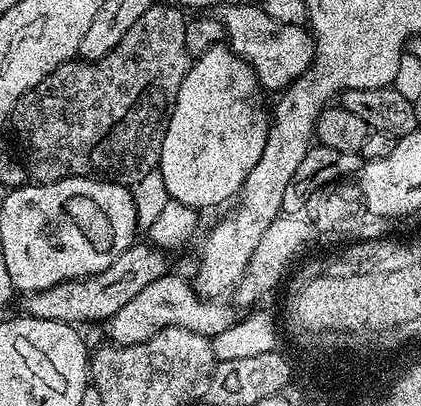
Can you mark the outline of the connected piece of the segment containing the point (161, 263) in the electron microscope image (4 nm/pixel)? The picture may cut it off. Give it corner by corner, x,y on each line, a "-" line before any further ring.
136,243
130,245
118,259
113,263
109,263
109,267
105,267
105,271
101,271
97,275
83,277
80,281
57,283
45,291
26,294
26,296
22,298
22,312
28,317
64,321
66,325
74,326
78,326
80,324
79,321
91,321
87,323
106,322
113,315
117,315
117,311
121,311
121,307
125,307
125,303
129,303
129,299
133,299
133,295
137,295
137,291
145,291
145,287
149,287
149,283
153,283
157,279
168,276
169,269
167,269
167,257
168,254
164,252
164,250
150,243
144,243
144,245
142,245
142,243

